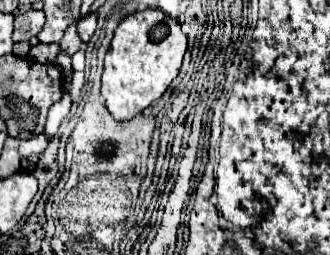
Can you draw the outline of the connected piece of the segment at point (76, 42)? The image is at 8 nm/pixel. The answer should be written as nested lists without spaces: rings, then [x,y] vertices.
[[[77,23],[72,24],[72,26],[66,30],[64,38],[60,40],[60,48],[62,48],[62,52],[66,52],[68,56],[72,56],[74,52],[78,52],[78,50],[84,50],[84,48],[86,48],[86,44],[84,44],[80,39],[78,32],[76,32],[76,28]]]

